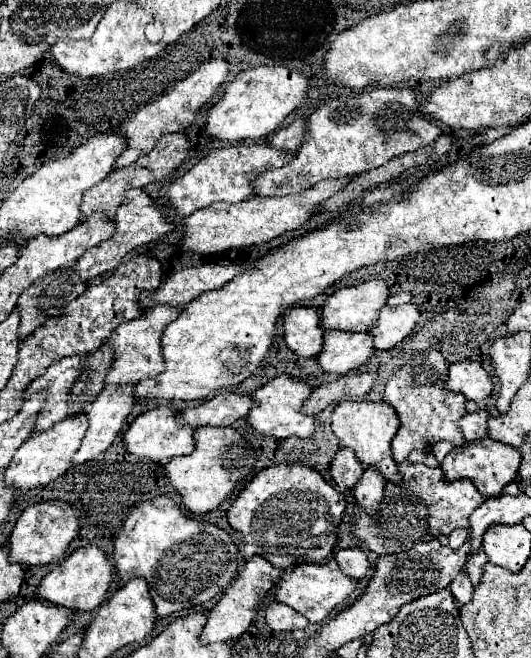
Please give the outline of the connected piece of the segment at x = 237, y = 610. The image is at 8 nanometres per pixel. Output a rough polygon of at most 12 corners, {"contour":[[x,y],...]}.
{"contour":[[252,557],[210,609],[202,641],[238,639],[282,577]]}

